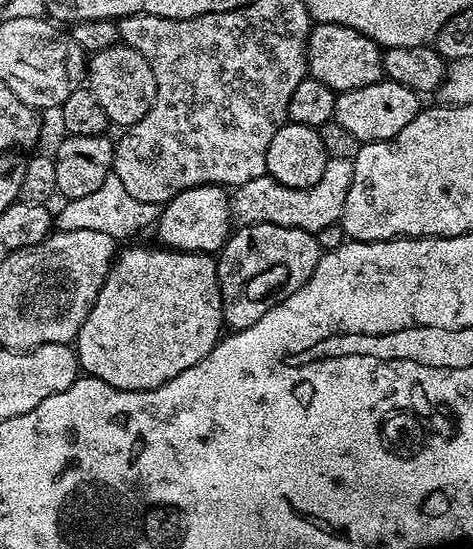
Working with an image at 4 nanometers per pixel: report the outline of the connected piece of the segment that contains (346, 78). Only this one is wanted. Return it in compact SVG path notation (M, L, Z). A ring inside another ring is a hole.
M314 22L310 26L305 62L308 74L325 83L336 93L380 83L386 78L381 44L359 33L359 29L351 29L338 23Z

